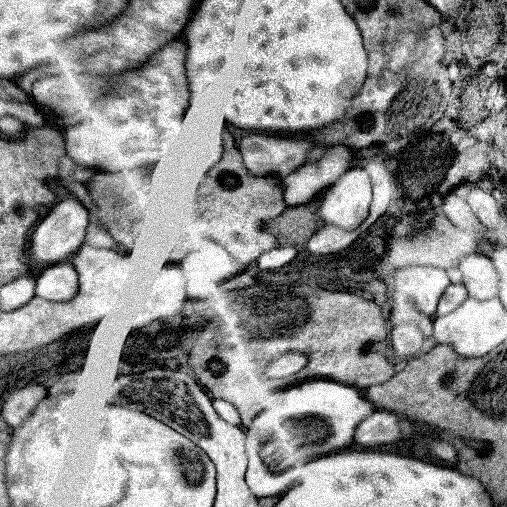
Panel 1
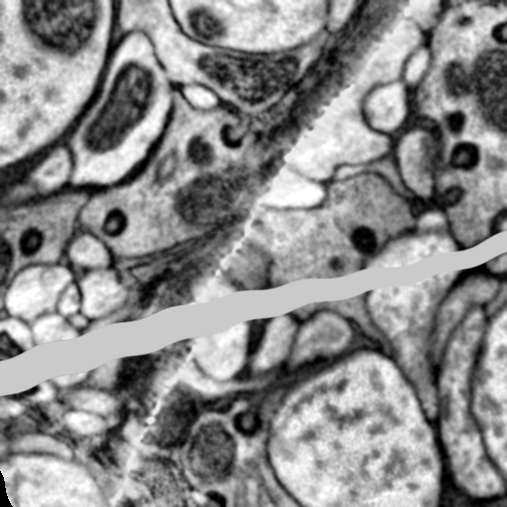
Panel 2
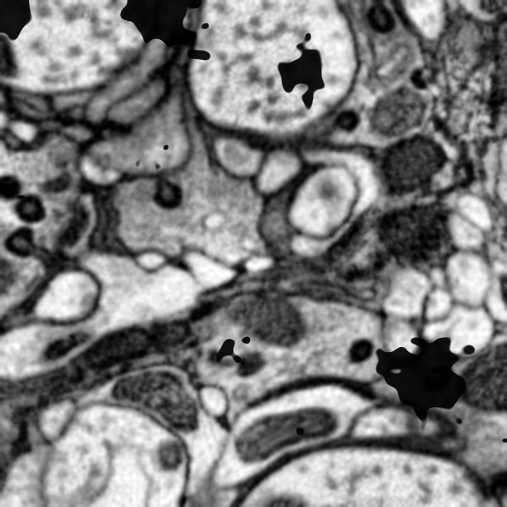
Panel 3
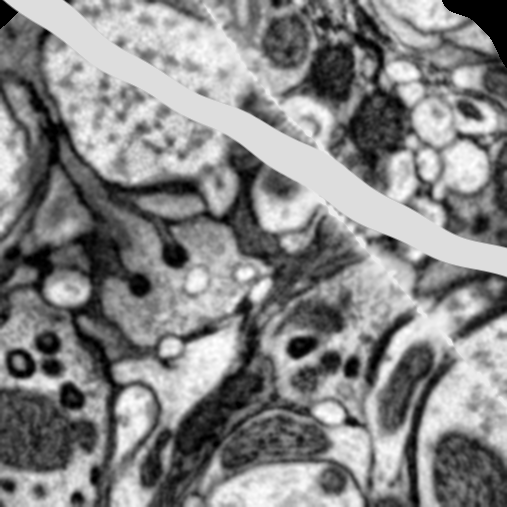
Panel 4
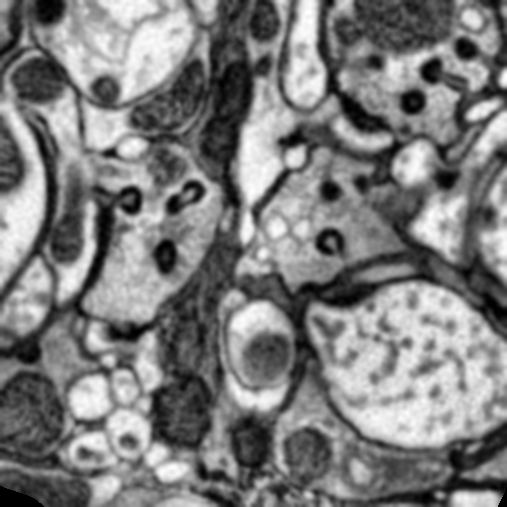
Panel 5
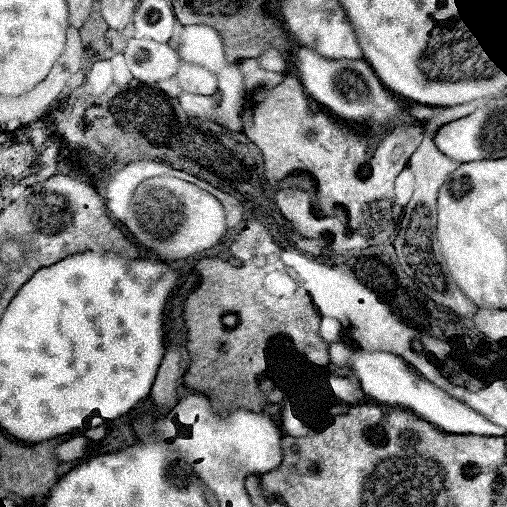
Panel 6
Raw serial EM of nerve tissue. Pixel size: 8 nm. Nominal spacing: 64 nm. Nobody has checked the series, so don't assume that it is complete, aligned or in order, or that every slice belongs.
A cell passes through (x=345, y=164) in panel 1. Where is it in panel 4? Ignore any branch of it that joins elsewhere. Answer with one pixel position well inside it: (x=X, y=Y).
(x=144, y=105)

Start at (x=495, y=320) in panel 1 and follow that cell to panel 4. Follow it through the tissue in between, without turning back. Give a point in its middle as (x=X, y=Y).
(x=466, y=164)

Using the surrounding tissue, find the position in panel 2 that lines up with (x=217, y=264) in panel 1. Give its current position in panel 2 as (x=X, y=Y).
(x=284, y=199)

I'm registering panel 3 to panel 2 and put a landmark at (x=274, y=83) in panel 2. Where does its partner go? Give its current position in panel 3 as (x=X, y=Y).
(x=143, y=380)

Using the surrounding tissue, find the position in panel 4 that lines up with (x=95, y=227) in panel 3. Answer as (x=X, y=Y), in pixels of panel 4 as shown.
(x=109, y=347)

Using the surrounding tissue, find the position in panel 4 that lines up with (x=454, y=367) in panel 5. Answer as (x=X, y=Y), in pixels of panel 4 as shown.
(x=107, y=85)

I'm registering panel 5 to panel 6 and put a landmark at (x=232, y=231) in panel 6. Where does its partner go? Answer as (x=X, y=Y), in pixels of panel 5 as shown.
(x=248, y=290)

